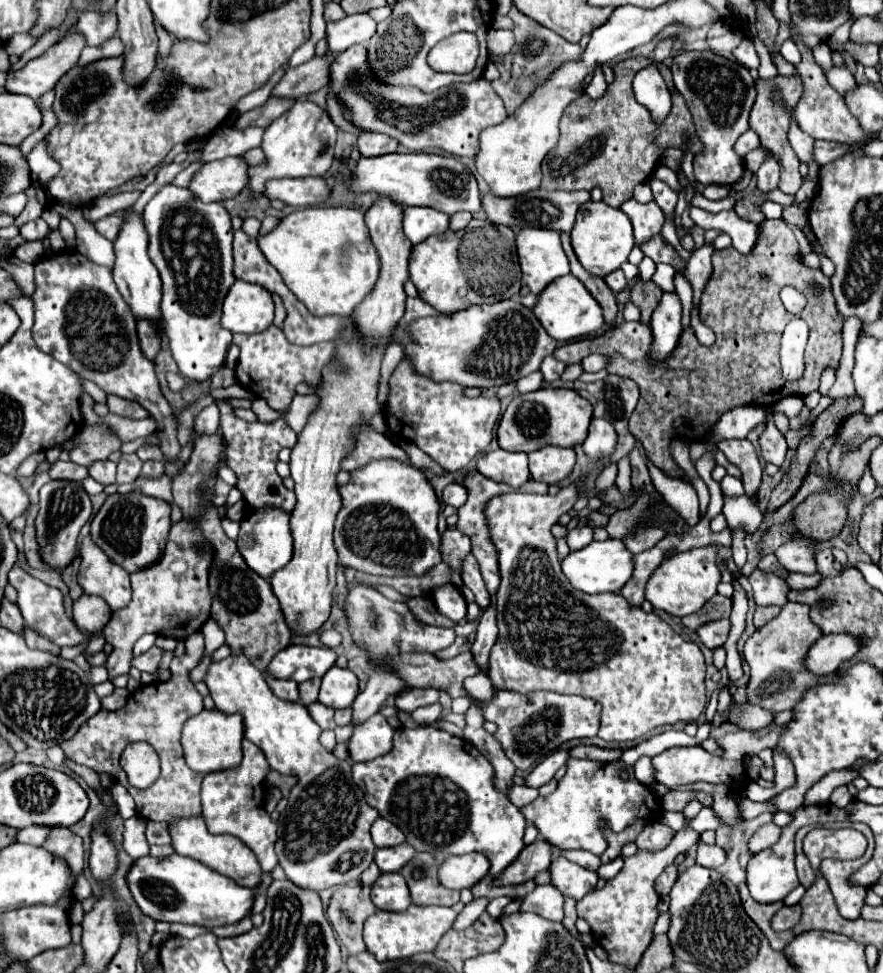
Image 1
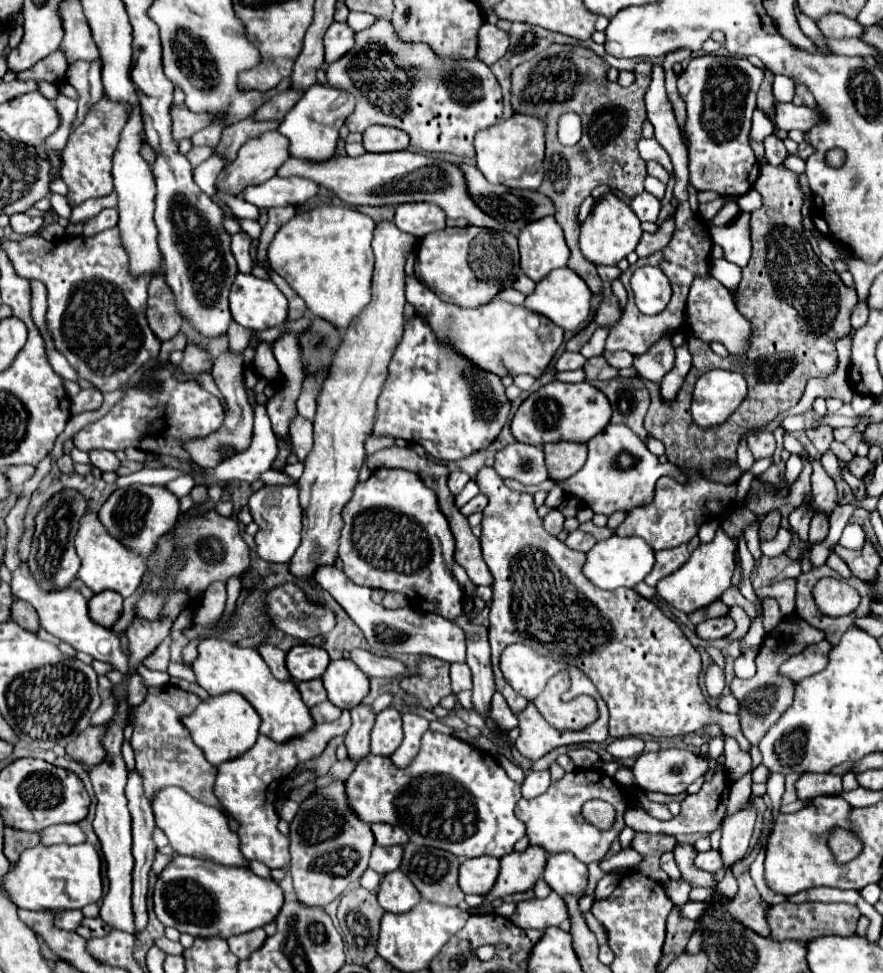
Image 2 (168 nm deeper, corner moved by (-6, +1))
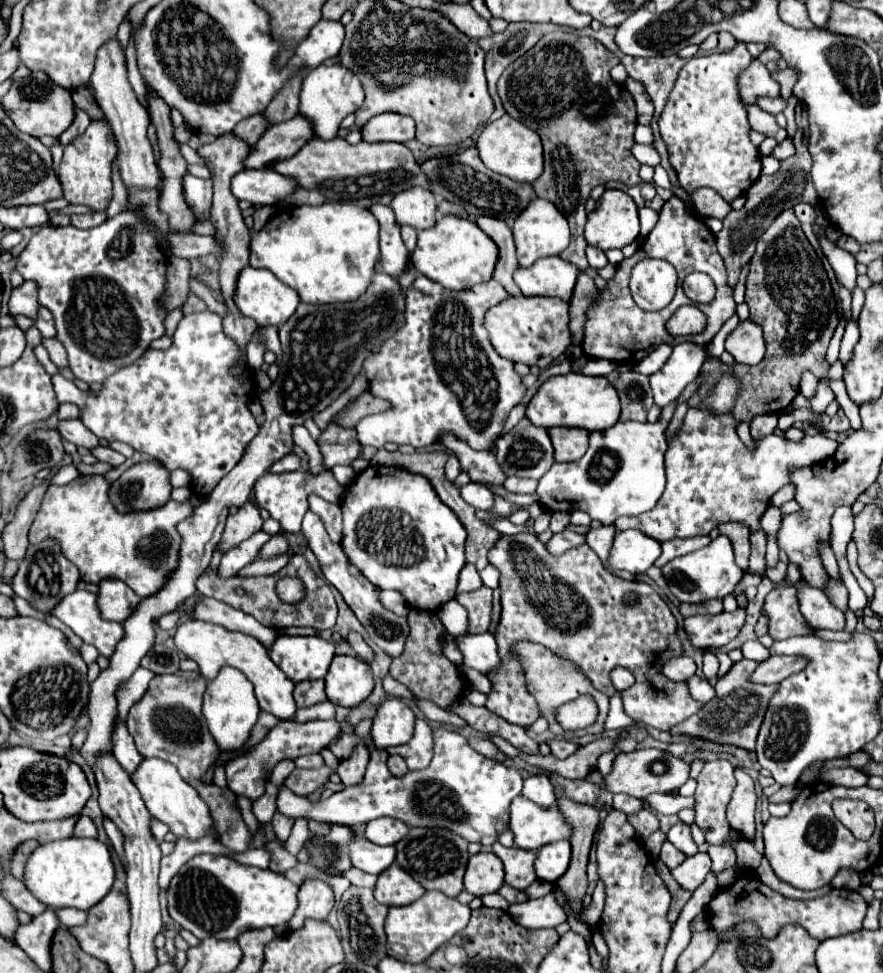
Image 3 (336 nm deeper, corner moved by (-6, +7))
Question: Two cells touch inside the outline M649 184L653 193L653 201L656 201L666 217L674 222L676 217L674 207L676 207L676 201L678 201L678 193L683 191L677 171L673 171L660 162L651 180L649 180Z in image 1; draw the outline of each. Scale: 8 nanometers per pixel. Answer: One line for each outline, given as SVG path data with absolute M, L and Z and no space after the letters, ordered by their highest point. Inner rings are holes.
M660 162L658 167L655 169L655 173L652 176L653 178L659 179L664 184L667 184L677 193L680 193L682 190L682 183L680 183L680 179L678 179L677 171L673 171L667 165Z
M652 177L651 180L649 180L649 184L653 193L653 201L656 201L666 217L674 222L674 218L676 217L676 215L674 215L674 207L676 207L679 194L659 179Z

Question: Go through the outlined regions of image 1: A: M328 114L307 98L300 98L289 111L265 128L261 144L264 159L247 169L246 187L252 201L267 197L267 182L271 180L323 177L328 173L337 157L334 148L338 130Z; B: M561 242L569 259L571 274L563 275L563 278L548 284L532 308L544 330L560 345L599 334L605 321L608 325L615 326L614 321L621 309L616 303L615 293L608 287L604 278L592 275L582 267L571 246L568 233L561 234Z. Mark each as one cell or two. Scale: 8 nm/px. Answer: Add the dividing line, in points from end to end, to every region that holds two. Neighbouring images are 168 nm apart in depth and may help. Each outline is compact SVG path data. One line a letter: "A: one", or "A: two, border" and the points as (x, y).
A: one
B: two, border (570, 274), (573, 274), (593, 296), (601, 308), (605, 320)

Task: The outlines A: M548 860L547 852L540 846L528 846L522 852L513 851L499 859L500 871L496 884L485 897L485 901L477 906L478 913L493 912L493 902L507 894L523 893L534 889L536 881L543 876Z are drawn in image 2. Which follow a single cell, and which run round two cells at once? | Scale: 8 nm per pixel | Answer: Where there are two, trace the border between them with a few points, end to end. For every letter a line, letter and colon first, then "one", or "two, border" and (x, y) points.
A: one

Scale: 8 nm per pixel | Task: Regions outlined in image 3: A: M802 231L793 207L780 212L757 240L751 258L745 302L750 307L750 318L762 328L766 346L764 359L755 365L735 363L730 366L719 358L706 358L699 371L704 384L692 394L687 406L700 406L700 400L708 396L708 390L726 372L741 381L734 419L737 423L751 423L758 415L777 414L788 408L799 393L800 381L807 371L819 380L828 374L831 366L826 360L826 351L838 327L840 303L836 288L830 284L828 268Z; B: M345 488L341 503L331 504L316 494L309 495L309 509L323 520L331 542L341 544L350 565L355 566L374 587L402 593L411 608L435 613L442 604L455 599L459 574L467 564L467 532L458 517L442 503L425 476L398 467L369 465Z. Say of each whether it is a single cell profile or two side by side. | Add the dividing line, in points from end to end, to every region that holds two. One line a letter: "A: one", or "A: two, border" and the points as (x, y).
A: one
B: two, border (340, 503), (339, 507), (342, 517), (340, 542)

